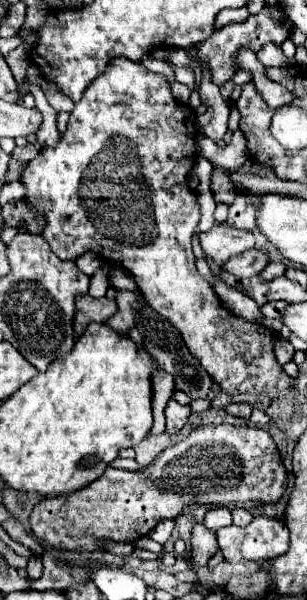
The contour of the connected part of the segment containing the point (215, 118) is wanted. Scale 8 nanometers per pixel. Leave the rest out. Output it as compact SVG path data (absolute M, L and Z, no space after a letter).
M203 68L203 80L201 80L201 86L199 86L199 94L201 94L201 104L207 106L205 114L197 116L199 130L207 138L211 138L213 142L221 140L225 136L225 132L227 132L229 106L227 106L225 98L221 96L219 86L209 80L207 68Z

